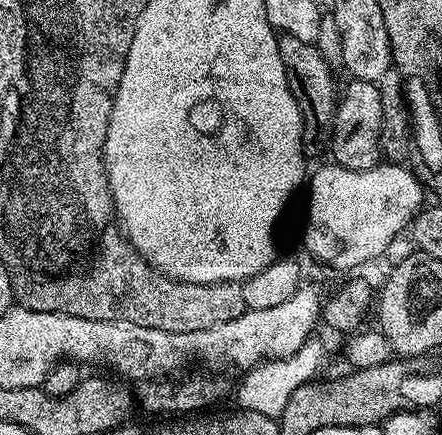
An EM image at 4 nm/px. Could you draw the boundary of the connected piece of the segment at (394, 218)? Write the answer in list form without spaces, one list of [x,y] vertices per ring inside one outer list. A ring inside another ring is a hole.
[[[327,162],[316,173],[311,173],[310,179],[306,184],[306,192],[308,188],[308,225],[304,228],[304,248],[317,260],[320,264],[329,264],[332,268],[360,268],[363,264],[368,264],[371,260],[376,260],[388,247],[392,244],[392,239],[399,234],[400,231],[407,229],[411,225],[417,212],[425,207],[426,197],[425,185],[421,184],[417,179],[417,173],[410,170],[407,172],[403,163],[381,162],[370,170],[346,170],[342,165],[335,162]]]

